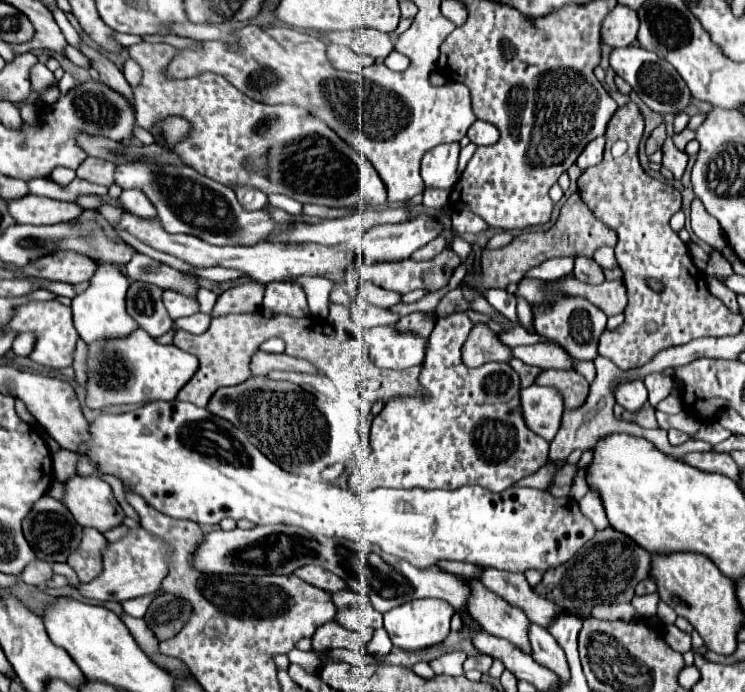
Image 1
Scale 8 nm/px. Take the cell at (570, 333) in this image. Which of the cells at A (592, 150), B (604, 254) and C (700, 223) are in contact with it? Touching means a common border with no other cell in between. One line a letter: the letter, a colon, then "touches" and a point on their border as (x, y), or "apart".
A: apart
B: apart
C: apart

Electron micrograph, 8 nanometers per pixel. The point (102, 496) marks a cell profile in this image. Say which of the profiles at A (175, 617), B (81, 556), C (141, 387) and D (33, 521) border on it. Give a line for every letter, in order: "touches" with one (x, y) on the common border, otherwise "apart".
A: apart
B: touches (93, 528)
C: apart
D: touches (70, 513)

